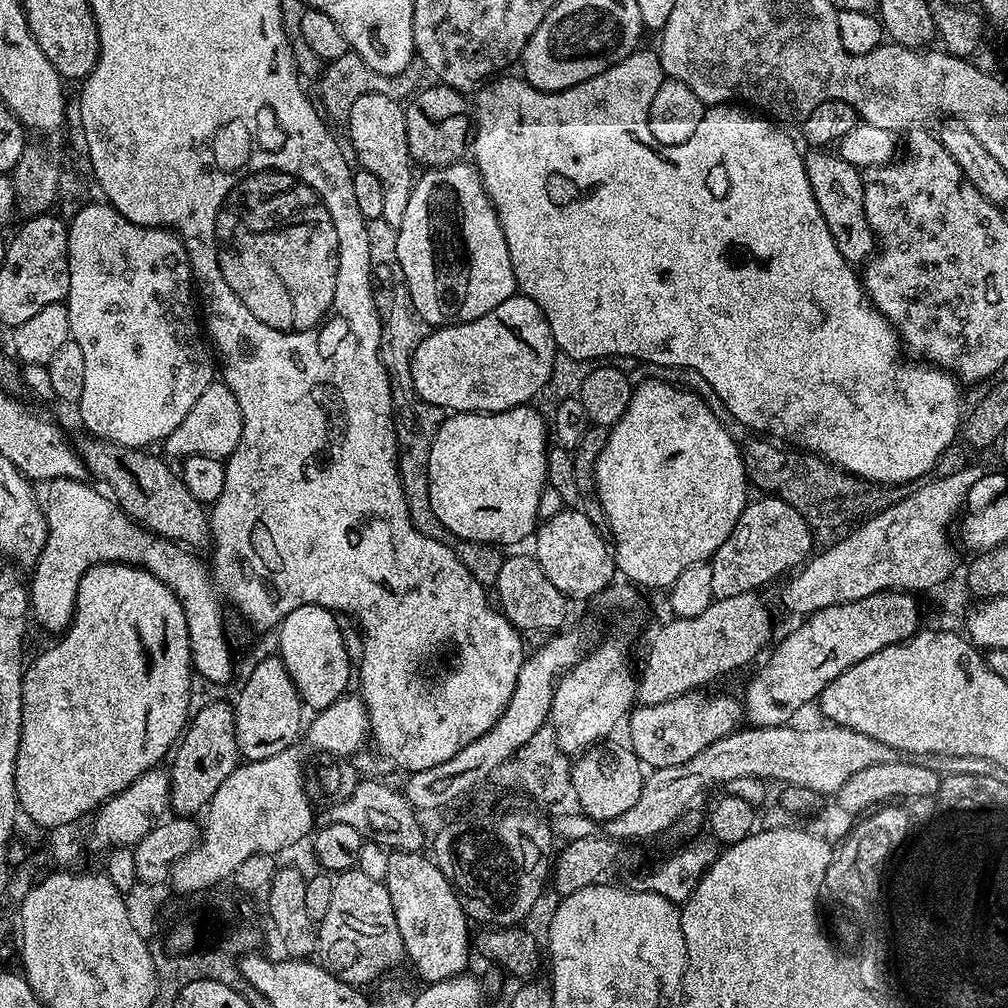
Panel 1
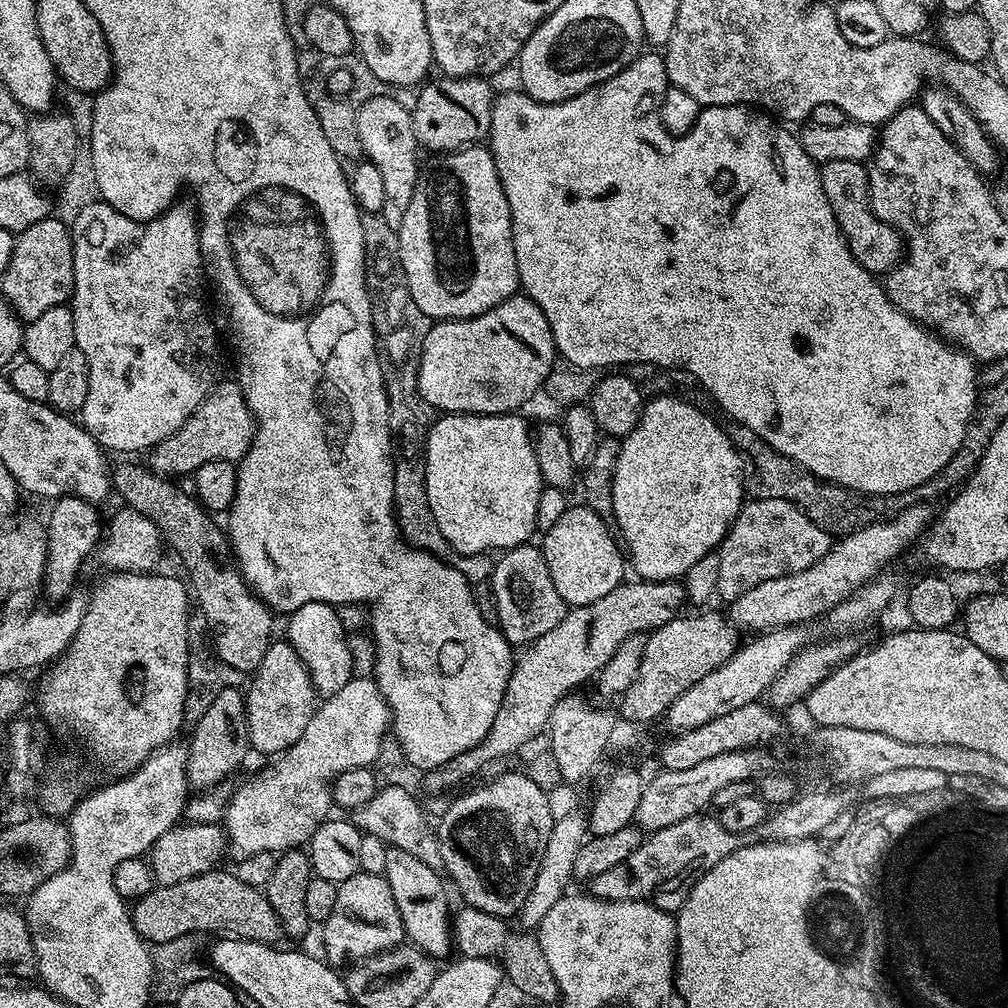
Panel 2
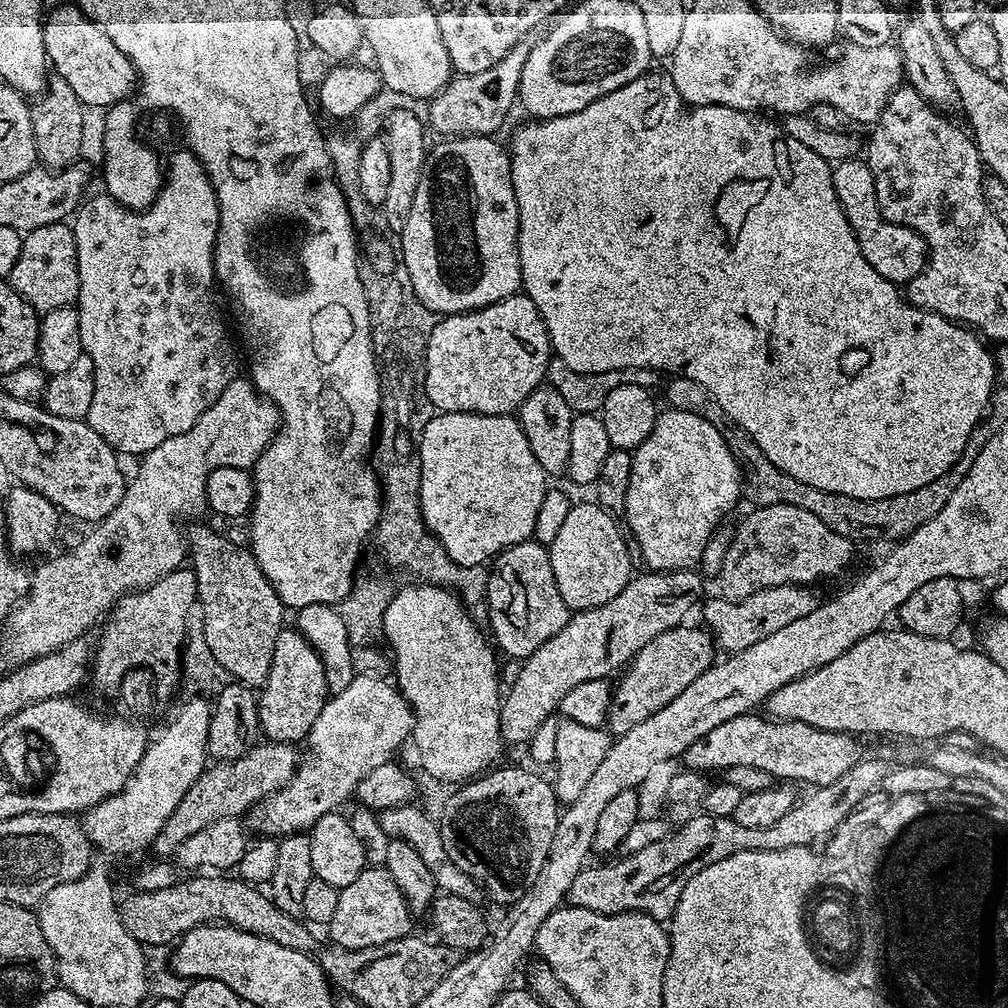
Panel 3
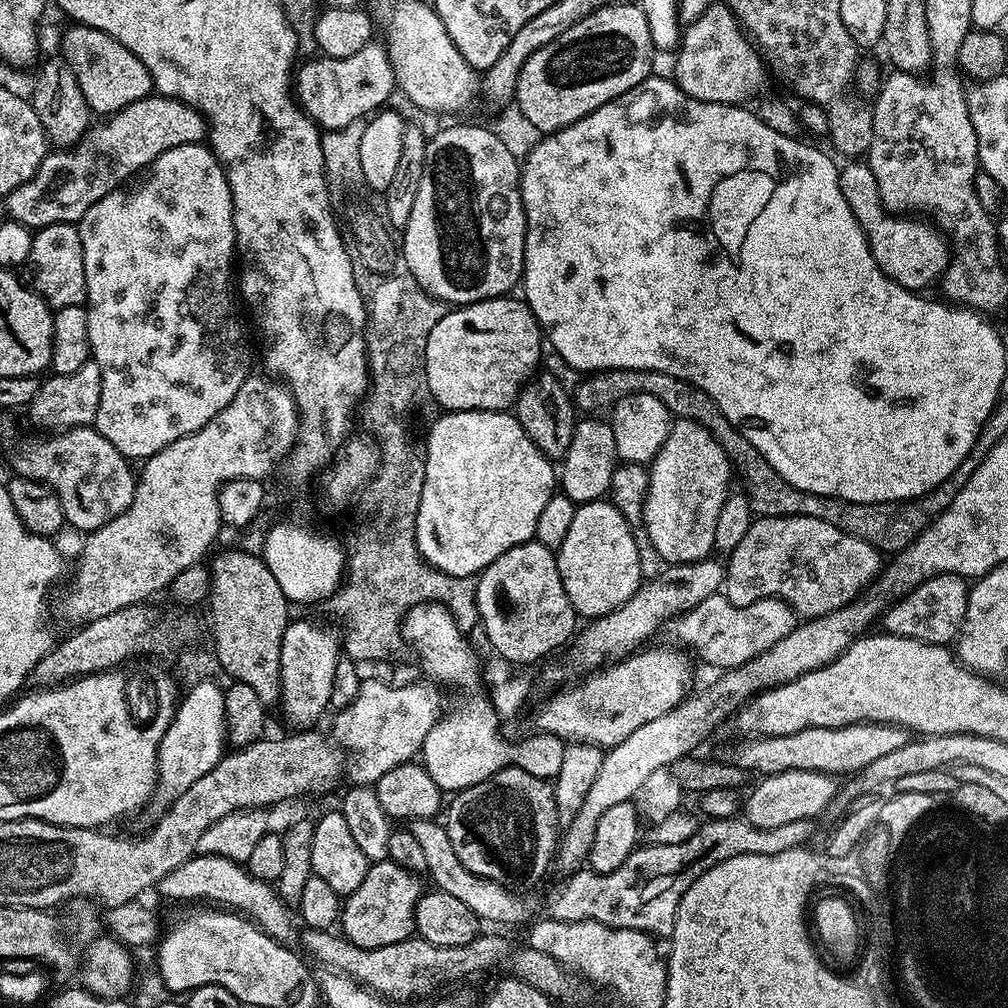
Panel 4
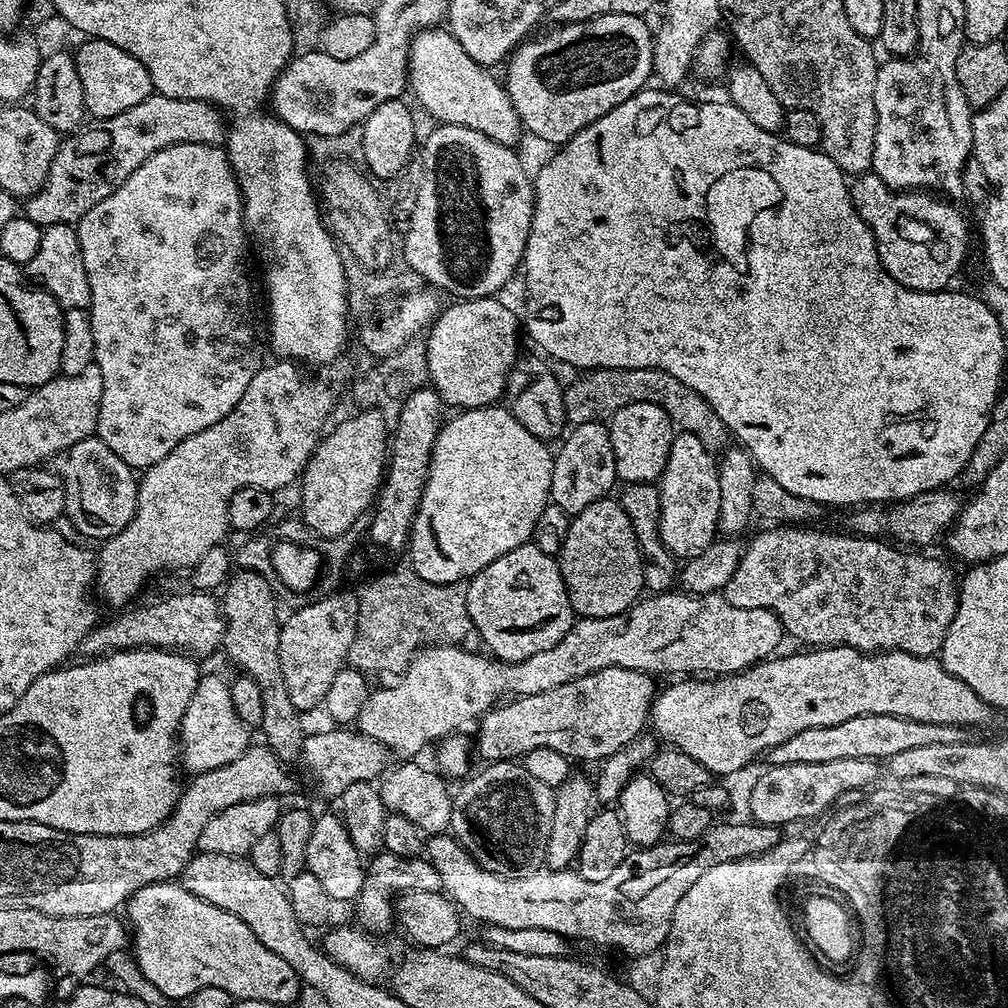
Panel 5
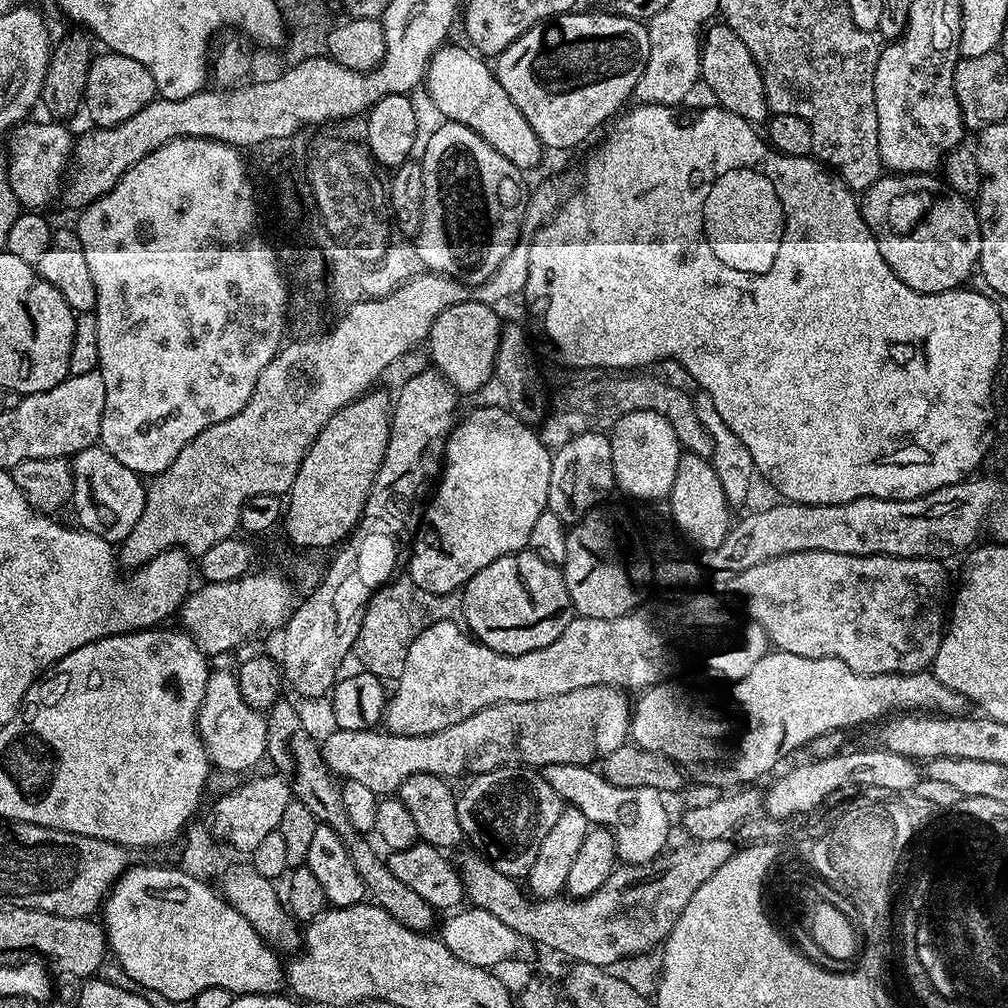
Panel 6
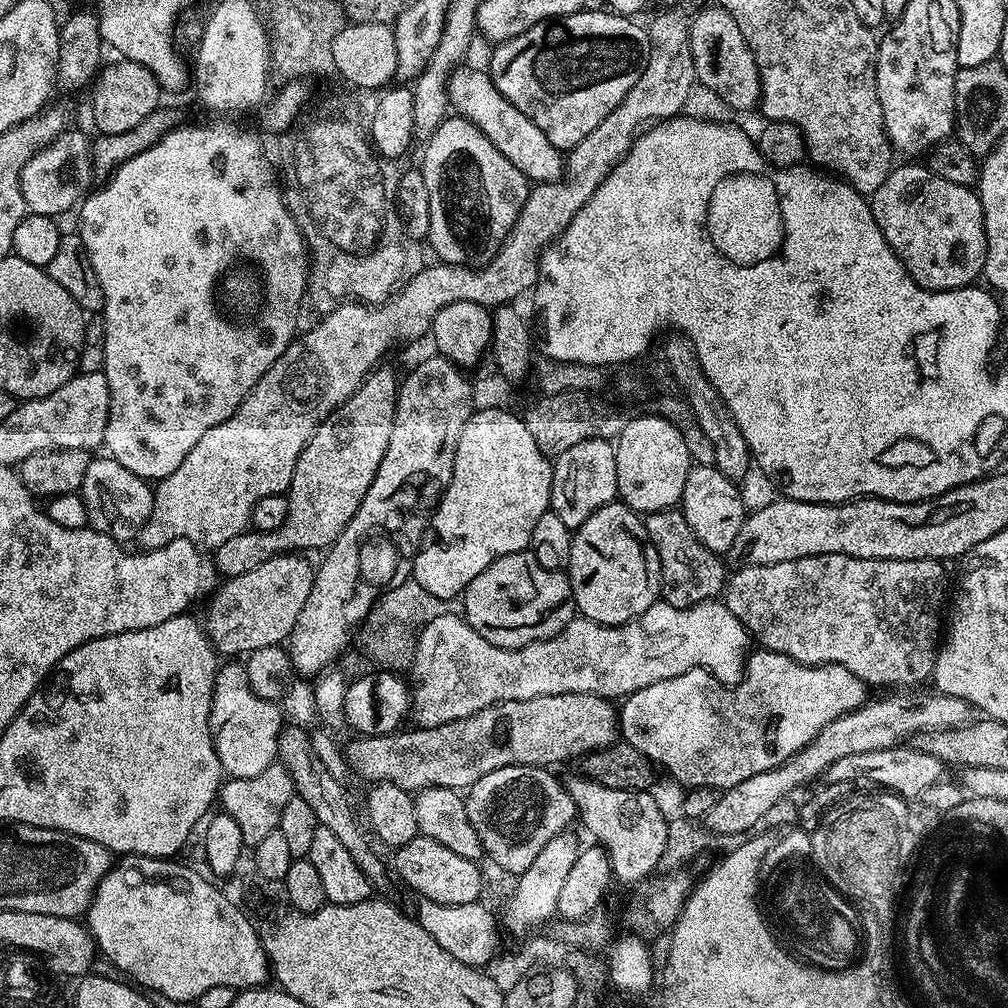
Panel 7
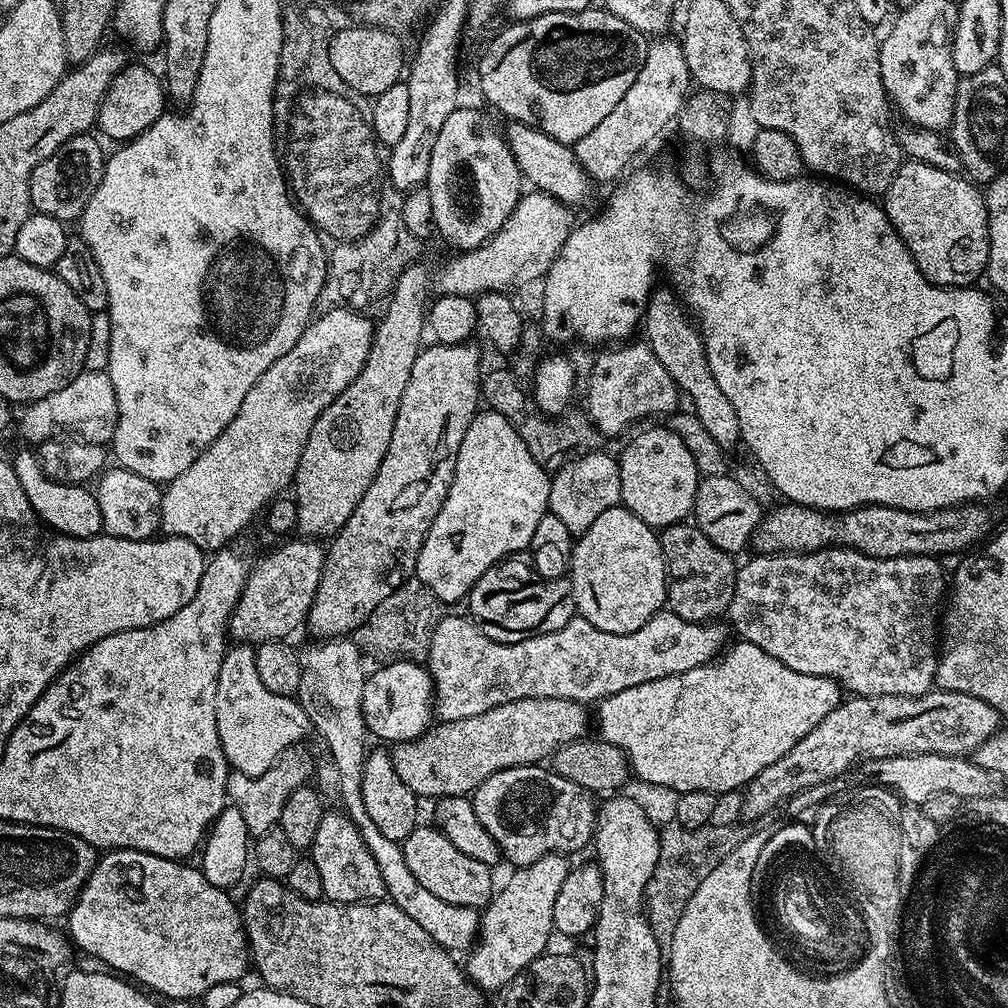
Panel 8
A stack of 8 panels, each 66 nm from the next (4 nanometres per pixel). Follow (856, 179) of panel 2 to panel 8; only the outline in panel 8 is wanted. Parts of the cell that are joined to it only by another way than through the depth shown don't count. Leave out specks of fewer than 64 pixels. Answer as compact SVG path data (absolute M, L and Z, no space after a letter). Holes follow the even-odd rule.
M905 159L882 197L882 207L906 250L910 250L918 270L922 270L931 284L938 284L941 288L967 288L975 285L976 279L983 277L988 267L990 238L988 207L984 198L985 193L963 175L938 170L938 166L926 166L926 162Z

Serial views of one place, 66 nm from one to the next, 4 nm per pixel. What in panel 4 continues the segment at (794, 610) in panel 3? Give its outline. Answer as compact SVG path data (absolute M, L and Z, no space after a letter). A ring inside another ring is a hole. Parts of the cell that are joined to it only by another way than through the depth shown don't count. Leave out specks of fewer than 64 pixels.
M717 594L706 598L706 602L698 602L698 606L694 606L689 612L675 617L670 627L676 635L675 643L685 644L680 646L687 649L697 661L705 660L715 670L727 670L745 664L750 658L774 646L774 642L780 642L797 623L796 613L779 596L750 602L750 606L734 606L734 602Z

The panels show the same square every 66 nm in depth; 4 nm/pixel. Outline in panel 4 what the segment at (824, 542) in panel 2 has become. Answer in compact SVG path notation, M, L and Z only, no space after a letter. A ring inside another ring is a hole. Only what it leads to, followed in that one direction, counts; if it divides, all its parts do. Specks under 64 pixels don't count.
M756 516L750 528L746 530L746 534L743 535L742 542L738 542L738 546L734 546L734 550L727 553L722 595L730 602L734 602L734 606L750 606L750 602L758 602L762 598L779 596L780 599L789 604L797 617L811 618L813 616L825 616L842 606L846 606L850 601L857 599L865 591L863 588L868 583L869 587L879 577L882 571L880 559L882 559L882 553L879 548L874 547L873 544L866 543L862 538L851 536L842 530L838 530L838 526L830 526L830 522L826 522L822 518L814 518L813 516Z

